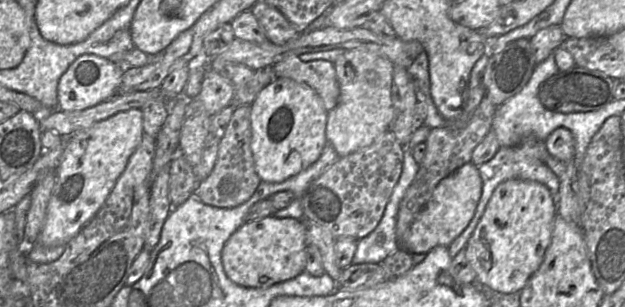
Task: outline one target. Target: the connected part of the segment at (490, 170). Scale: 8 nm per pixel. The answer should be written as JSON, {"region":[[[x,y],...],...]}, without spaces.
{"region":[[[501,146],[496,155],[488,162],[478,166],[481,179],[483,181],[482,194],[479,200],[476,212],[465,230],[448,246],[449,255],[454,258],[458,253],[465,248],[469,238],[473,234],[480,219],[482,218],[485,209],[493,195],[493,192],[498,185],[504,181],[511,179],[530,180],[544,184],[550,191],[556,202],[556,211],[558,211],[559,202],[559,177],[543,162],[523,162],[525,155],[517,147]]]}

